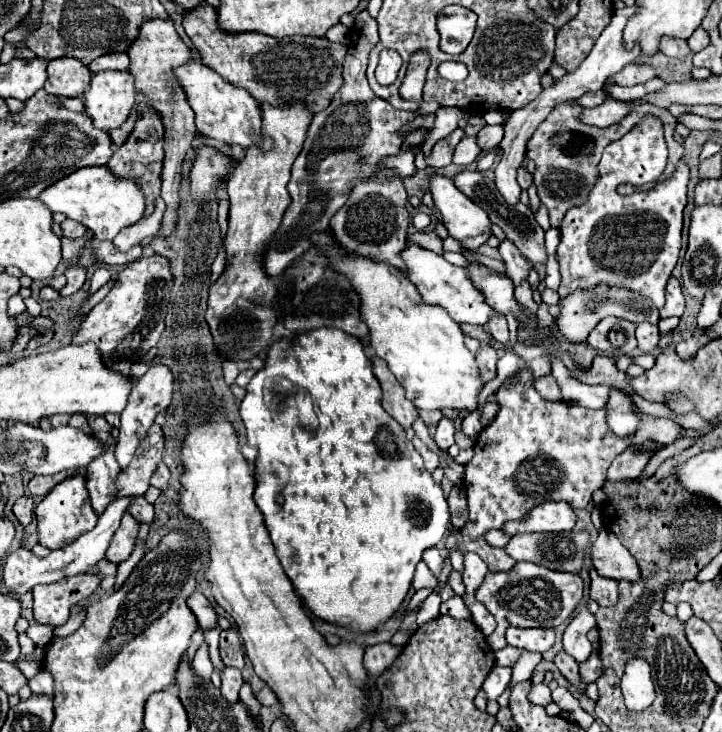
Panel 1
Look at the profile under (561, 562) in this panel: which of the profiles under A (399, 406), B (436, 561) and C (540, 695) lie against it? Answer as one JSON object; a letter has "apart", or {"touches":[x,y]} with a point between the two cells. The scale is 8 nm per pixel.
{"A":"apart","B":"apart","C":"apart"}

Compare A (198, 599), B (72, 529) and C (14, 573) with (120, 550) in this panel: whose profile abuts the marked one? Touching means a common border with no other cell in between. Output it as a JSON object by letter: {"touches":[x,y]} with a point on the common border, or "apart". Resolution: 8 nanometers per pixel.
{"A":"apart","B":"apart","C":{"touches":[113,533]}}

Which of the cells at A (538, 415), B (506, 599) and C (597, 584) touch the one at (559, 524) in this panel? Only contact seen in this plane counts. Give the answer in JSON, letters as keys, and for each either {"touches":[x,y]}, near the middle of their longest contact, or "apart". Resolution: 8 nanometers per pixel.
{"A":{"touches":[534,507]},"B":"apart","C":"apart"}

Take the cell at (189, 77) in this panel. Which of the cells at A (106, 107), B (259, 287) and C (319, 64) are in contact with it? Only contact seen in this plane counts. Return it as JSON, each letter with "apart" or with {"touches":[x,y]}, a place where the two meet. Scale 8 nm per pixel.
{"A":"apart","B":{"touches":[261,133]},"C":{"touches":[229,81]}}

